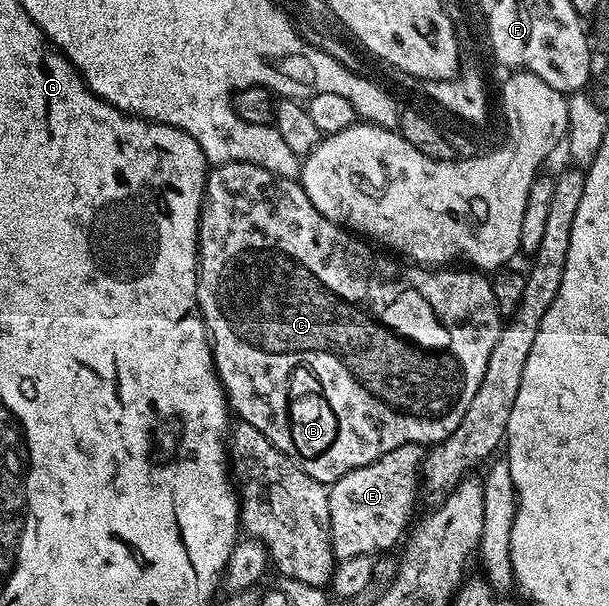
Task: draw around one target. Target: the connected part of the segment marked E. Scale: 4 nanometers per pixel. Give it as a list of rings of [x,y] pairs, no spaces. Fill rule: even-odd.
[[[405,444],[329,485],[330,548],[335,561],[386,552],[407,535],[414,503],[420,500],[423,455],[423,445]]]

